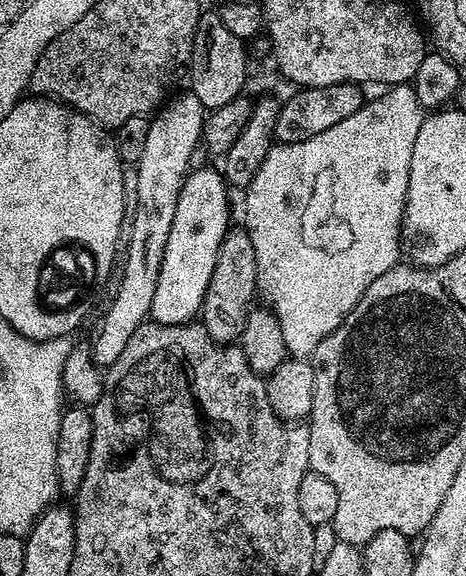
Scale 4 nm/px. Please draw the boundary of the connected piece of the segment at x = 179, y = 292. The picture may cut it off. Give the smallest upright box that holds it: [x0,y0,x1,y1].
[150,169,232,325]

